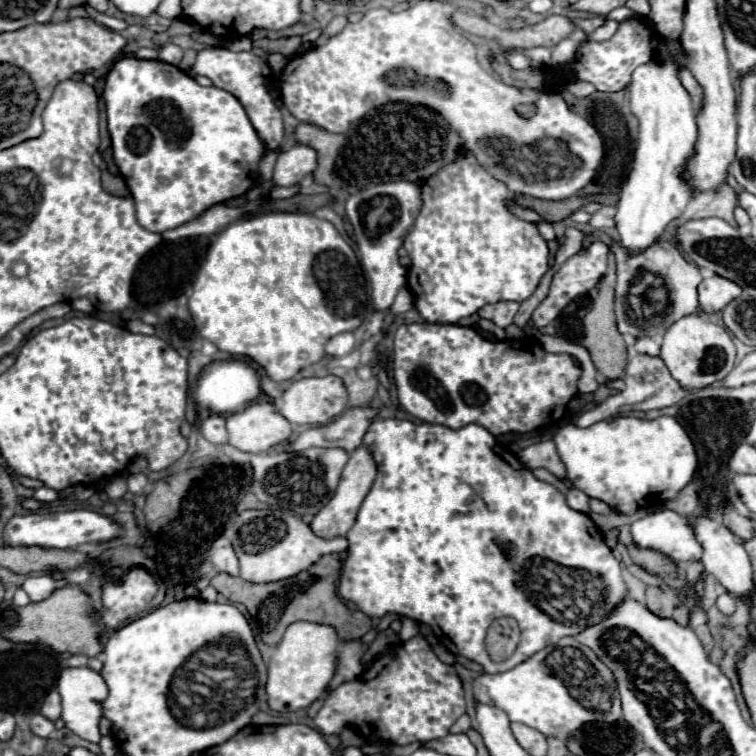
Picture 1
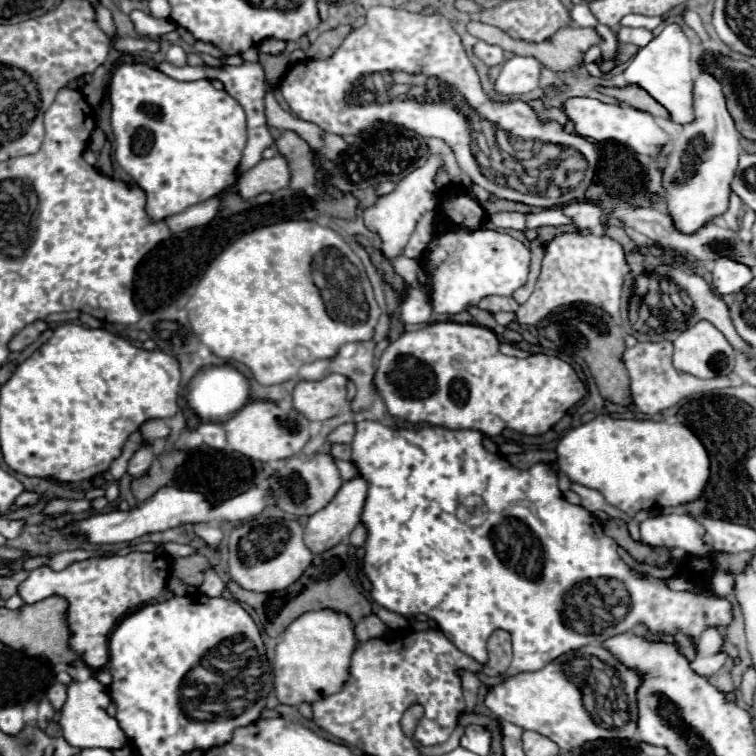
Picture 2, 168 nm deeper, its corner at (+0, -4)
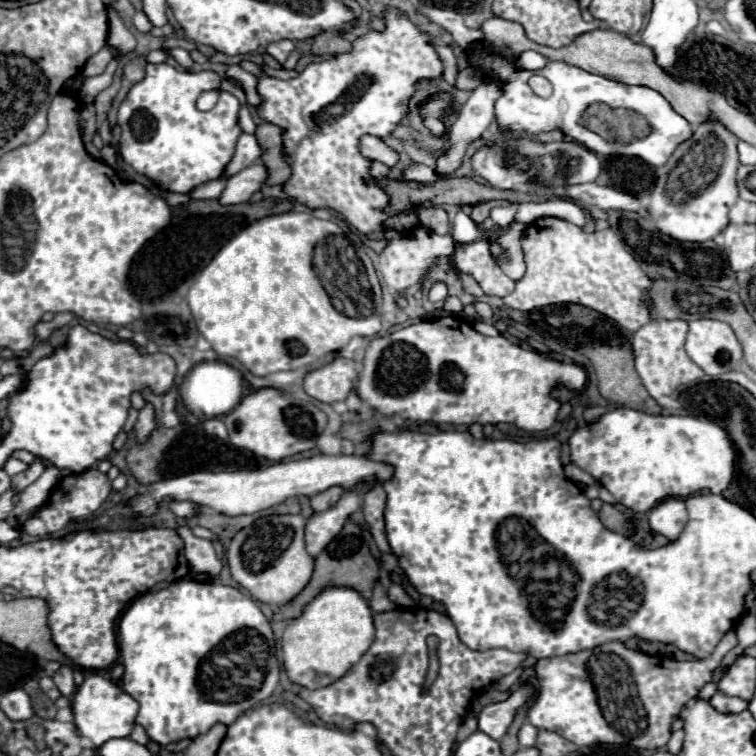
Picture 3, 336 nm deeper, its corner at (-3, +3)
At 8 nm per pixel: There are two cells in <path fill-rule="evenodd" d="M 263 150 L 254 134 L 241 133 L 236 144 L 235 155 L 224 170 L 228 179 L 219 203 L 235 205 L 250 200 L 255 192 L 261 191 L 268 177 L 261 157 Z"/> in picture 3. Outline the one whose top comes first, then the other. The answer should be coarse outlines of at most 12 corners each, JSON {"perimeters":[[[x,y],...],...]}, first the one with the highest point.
{"perimeters":[[[241,133],[224,177],[234,176],[256,161],[263,150],[256,136]],[[263,161],[227,178],[219,203],[247,202],[261,191],[268,171]]]}

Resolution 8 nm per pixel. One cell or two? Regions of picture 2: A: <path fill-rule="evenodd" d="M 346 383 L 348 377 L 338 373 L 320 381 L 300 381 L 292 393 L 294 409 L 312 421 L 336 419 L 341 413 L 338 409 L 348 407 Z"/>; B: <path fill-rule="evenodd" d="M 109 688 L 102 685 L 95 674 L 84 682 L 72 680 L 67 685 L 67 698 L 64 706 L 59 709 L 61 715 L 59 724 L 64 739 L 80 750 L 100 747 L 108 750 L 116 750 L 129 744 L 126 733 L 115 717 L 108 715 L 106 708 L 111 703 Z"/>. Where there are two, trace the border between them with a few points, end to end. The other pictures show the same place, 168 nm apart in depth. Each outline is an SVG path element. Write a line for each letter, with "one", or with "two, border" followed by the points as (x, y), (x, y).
A: one
B: one

